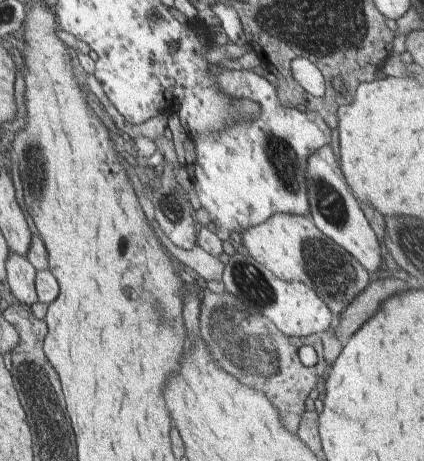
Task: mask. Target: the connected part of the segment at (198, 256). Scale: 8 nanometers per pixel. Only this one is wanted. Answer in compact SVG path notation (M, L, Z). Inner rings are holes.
M157 220L148 221L148 224L156 230L156 236L158 240L161 241L161 244L182 263L182 266L187 265L192 267L202 278L205 278L206 282L210 279L213 281L222 281L225 264L223 264L218 257L207 253L198 244L190 250L184 250L184 248L176 246L170 238L162 232Z

